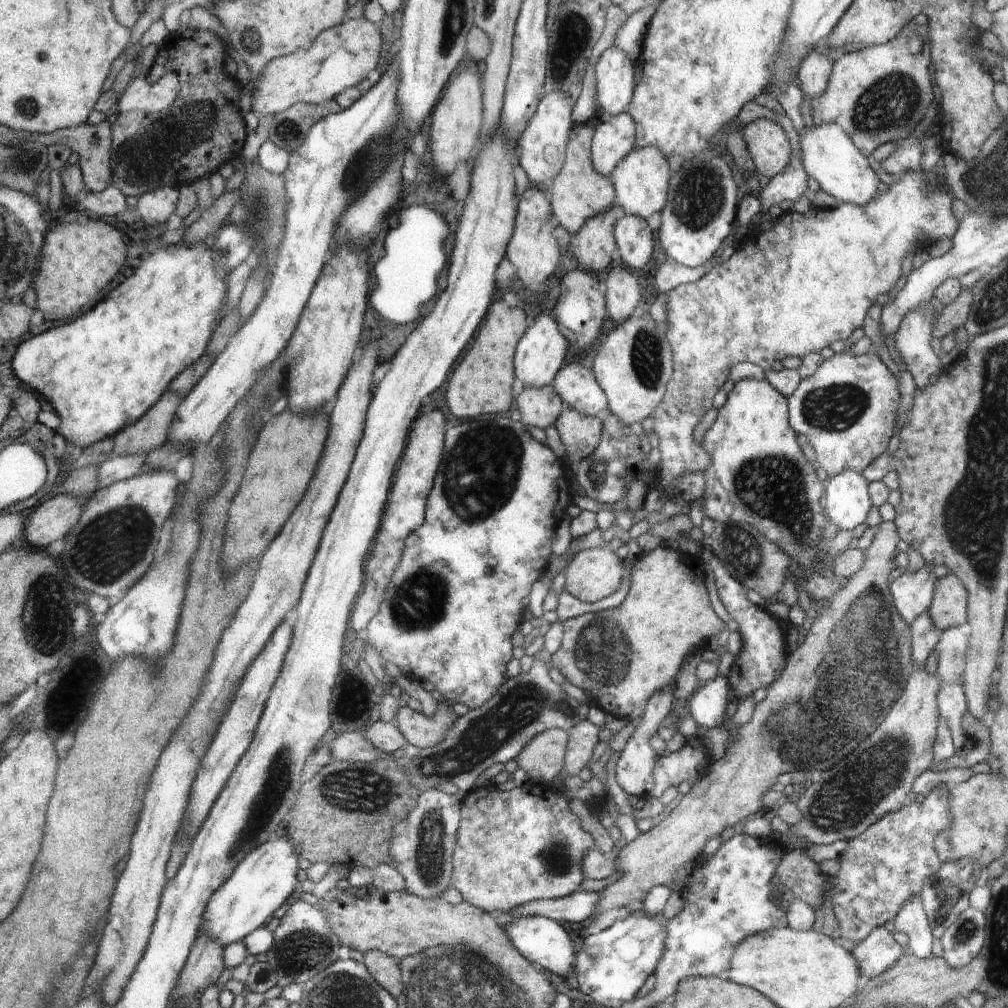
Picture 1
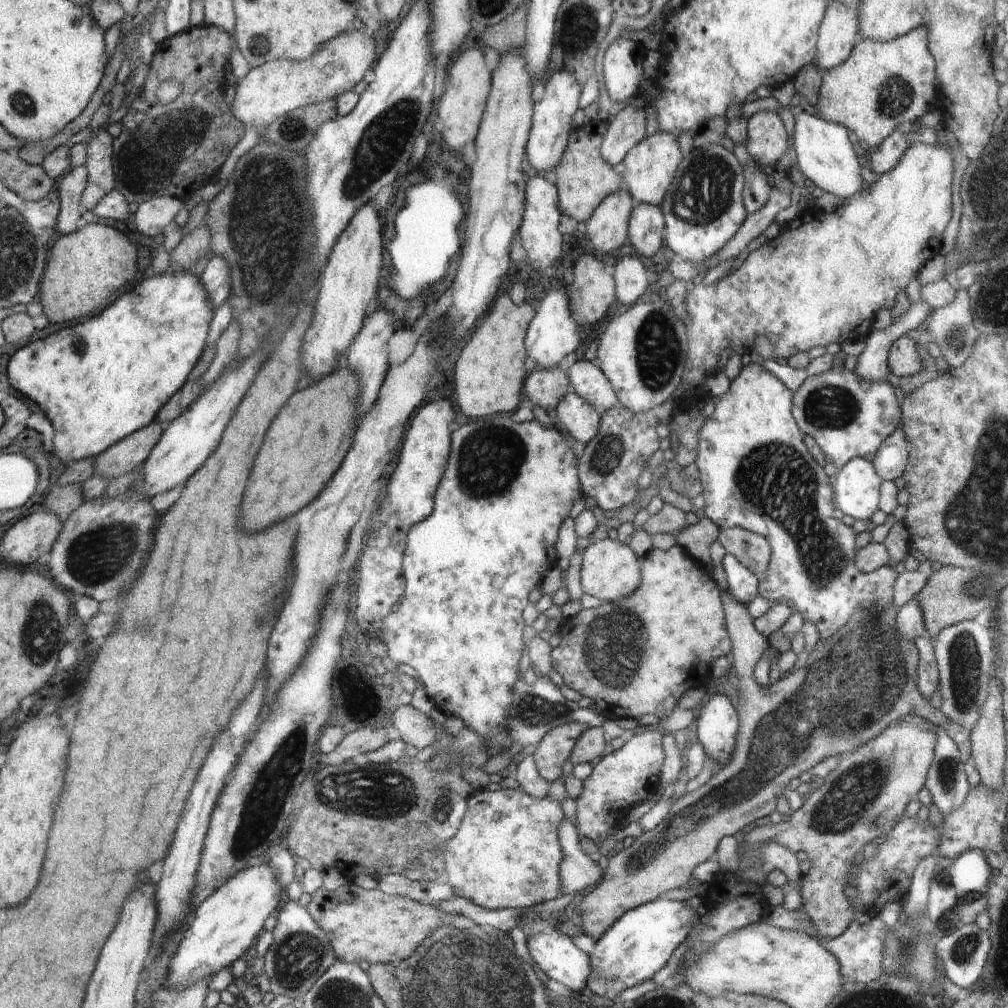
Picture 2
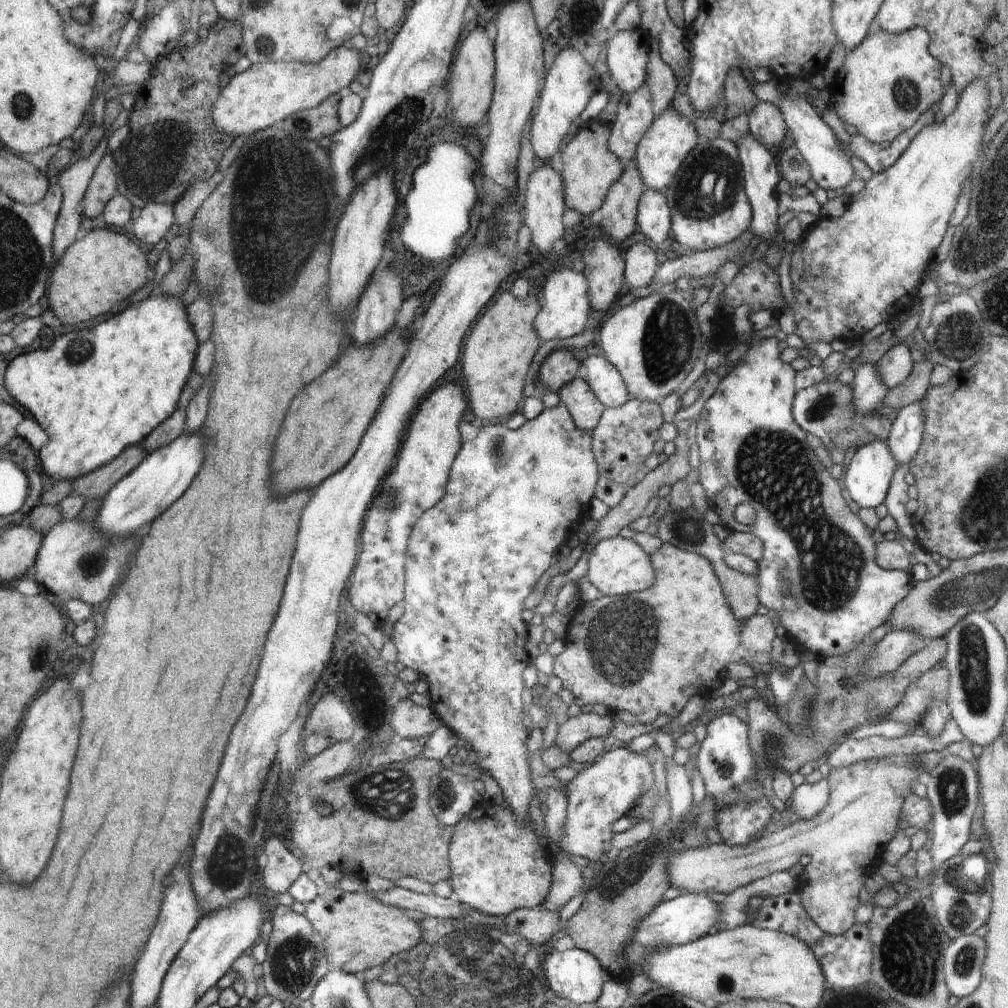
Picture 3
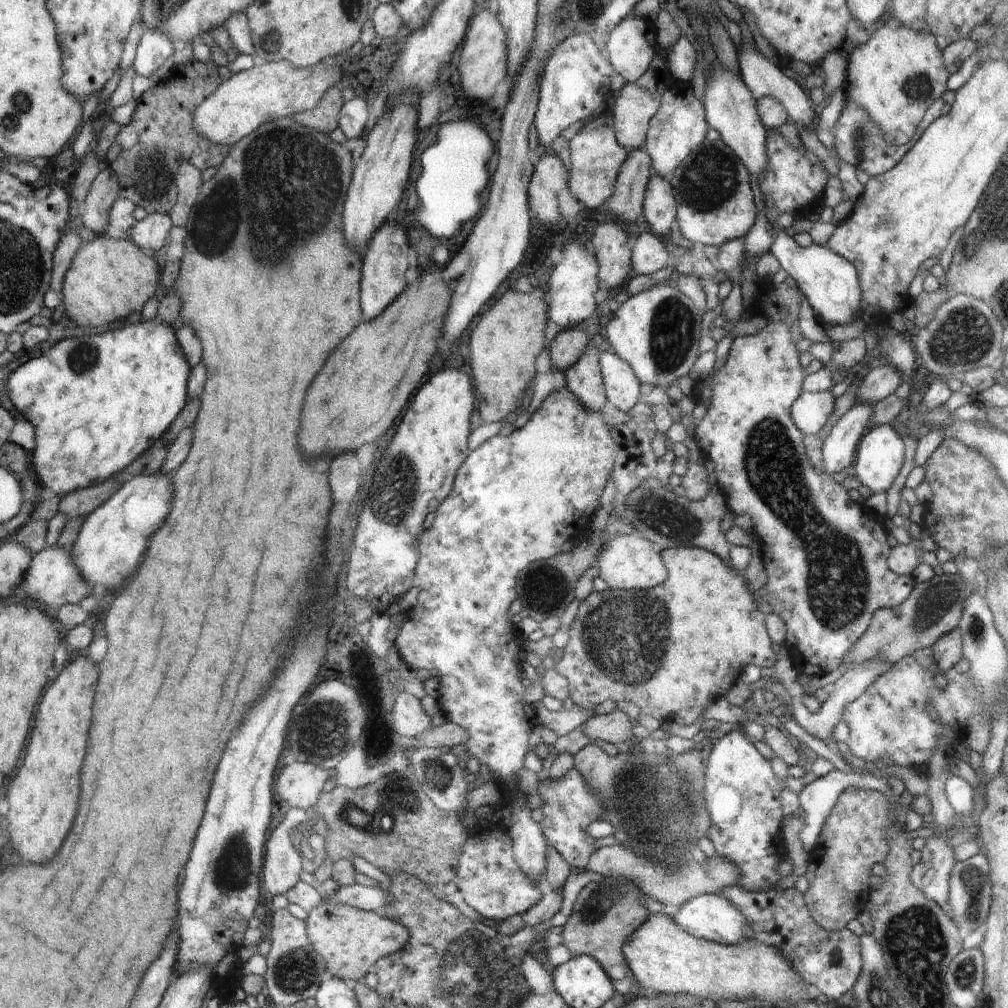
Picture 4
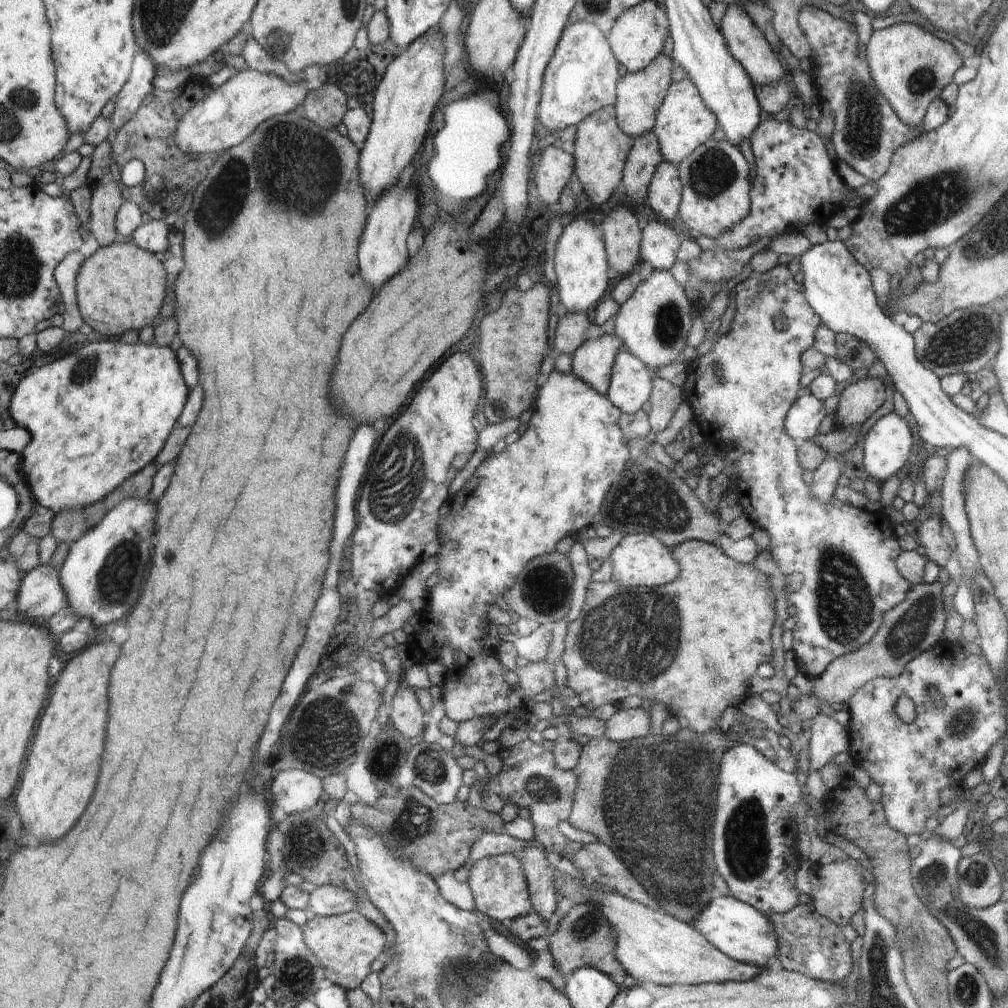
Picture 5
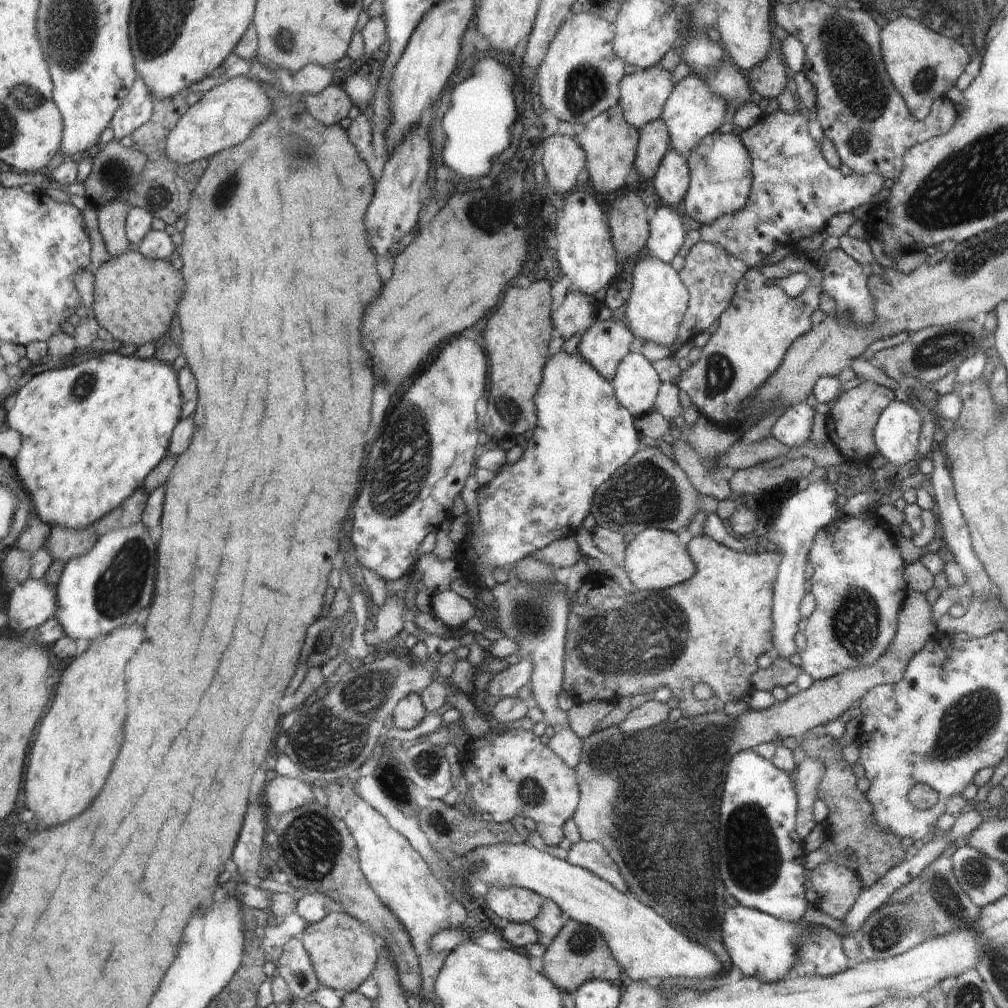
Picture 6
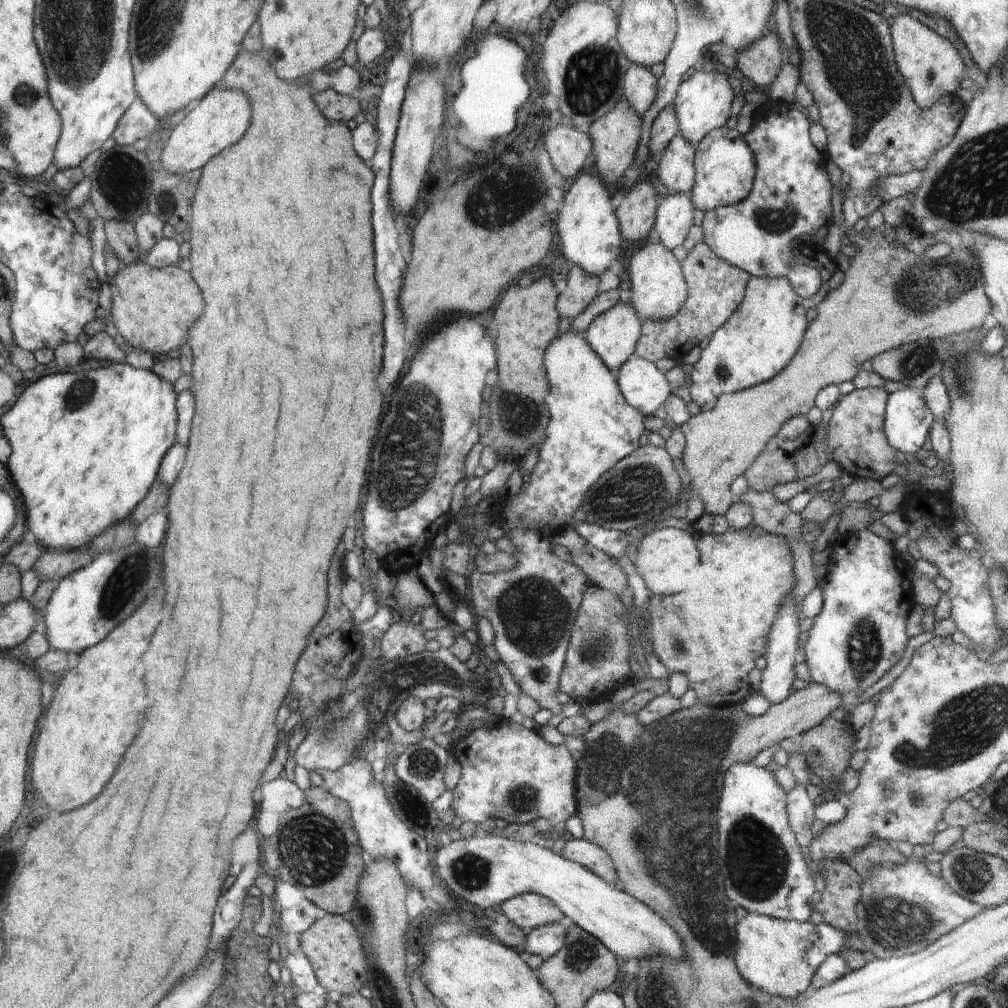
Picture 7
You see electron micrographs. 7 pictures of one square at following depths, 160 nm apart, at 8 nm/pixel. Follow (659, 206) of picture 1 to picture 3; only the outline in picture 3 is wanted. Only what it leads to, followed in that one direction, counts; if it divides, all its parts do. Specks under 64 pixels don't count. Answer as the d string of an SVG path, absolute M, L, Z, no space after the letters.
M666 107L663 113L655 118L654 124L650 126L650 130L635 150L634 165L639 170L644 184L655 191L664 190L670 184L670 180L674 178L674 174L682 168L683 161L686 160L688 153L698 144L696 142L698 135L690 119L683 116L674 107Z

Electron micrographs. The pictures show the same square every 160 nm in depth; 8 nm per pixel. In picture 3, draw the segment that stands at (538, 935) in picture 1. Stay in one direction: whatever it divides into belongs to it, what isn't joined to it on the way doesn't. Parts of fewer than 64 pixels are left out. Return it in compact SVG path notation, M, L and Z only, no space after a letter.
M576 947L564 951L554 948L545 958L543 967L550 988L554 990L555 994L560 996L560 998L569 1000L572 1005L578 1007L580 1004L597 1002L600 996L602 996L607 975L599 959L588 951L577 949Z

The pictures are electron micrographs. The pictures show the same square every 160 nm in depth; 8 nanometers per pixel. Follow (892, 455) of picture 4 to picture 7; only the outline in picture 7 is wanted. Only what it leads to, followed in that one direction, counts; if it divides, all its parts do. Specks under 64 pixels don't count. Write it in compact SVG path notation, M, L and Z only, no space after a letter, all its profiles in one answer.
M904 387L889 394L883 430L889 446L898 454L917 453L932 426L932 412L926 407L920 391Z

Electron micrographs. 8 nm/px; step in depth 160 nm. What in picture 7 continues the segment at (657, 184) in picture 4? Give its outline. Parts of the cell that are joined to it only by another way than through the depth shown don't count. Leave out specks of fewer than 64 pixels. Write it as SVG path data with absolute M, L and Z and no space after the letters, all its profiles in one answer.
M678 134L659 159L658 174L670 193L690 192L695 186L696 146Z

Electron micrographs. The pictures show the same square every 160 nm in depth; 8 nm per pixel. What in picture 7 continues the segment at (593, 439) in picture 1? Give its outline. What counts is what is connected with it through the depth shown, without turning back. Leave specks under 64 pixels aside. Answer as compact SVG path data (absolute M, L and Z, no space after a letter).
M625 297L614 308L600 314L584 332L592 350L611 371L618 371L631 358L640 337L638 312Z

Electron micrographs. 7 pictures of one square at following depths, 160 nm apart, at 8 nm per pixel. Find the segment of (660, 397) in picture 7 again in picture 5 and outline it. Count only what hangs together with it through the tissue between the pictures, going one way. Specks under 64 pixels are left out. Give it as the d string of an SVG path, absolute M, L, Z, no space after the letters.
M622 350L615 358L607 397L626 414L638 413L650 398L652 376L647 363L628 350Z

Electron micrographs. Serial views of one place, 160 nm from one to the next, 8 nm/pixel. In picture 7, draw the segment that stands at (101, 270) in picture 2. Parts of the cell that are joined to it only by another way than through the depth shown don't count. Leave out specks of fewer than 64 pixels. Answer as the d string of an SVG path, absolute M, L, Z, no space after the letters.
M135 262L125 266L123 271L110 283L112 290L111 318L118 334L121 334L137 351L162 352L168 356L170 350L180 348L188 338L188 328L202 316L204 312L204 298L196 282L192 280L190 272L184 272L178 266L170 265L157 269L148 263Z

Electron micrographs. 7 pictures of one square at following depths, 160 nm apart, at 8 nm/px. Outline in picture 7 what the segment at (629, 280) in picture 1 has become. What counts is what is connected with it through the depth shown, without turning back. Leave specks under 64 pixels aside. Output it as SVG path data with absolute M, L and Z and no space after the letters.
M691 192L670 193L660 204L656 214L656 234L668 251L683 245L693 226L695 204Z

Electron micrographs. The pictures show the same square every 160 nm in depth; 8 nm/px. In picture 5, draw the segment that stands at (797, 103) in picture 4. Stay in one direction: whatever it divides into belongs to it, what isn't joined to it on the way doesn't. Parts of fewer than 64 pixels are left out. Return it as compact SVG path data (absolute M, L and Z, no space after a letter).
M742 4L728 6L719 28L730 54L745 68L754 84L766 86L768 83L775 83L782 78L785 69L778 61L779 55L772 50L764 33L756 27Z

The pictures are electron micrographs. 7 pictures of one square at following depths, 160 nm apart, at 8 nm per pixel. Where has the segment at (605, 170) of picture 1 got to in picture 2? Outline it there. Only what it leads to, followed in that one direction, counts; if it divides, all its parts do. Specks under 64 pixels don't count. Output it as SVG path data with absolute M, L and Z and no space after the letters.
M639 101L628 103L610 122L602 142L602 155L612 165L623 158L647 136L647 113Z

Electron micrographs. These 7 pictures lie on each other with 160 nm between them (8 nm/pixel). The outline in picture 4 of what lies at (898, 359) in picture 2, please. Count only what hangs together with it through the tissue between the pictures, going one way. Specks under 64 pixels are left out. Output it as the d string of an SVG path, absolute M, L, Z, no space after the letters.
M883 362L883 365L867 367L863 371L857 392L856 402L879 403L887 396L890 396L901 384L901 375L890 364Z

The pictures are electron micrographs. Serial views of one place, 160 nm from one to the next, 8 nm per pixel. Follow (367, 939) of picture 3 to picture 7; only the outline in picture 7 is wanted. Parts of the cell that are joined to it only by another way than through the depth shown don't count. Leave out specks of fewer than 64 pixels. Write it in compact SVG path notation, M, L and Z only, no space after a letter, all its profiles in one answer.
M326 914L316 920L305 932L300 934L301 951L311 962L315 975L318 976L319 991L338 992L340 995L356 995L366 982L365 948L359 930L356 930L344 916Z

